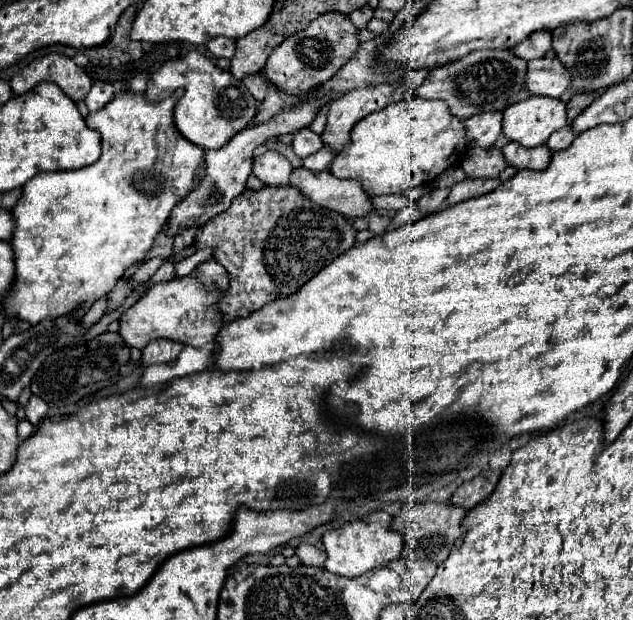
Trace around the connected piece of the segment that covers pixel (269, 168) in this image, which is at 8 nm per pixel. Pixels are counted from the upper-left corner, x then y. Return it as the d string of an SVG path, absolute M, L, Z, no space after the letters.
M267 151L253 163L253 175L265 185L287 185L291 173L291 163L277 151Z

